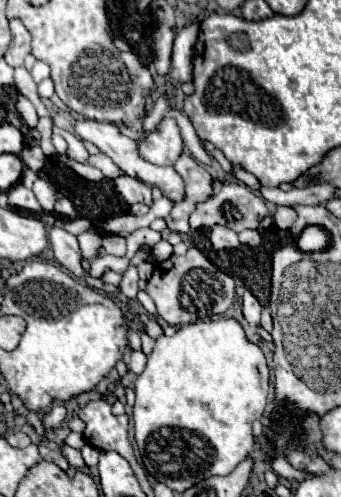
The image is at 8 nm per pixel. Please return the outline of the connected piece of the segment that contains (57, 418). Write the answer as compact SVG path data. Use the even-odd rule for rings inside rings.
M57 404L57 406L53 406L45 416L43 416L43 424L45 424L45 428L49 428L49 430L57 430L57 428L61 428L61 424L65 422L65 418L67 418L67 409L63 404Z

